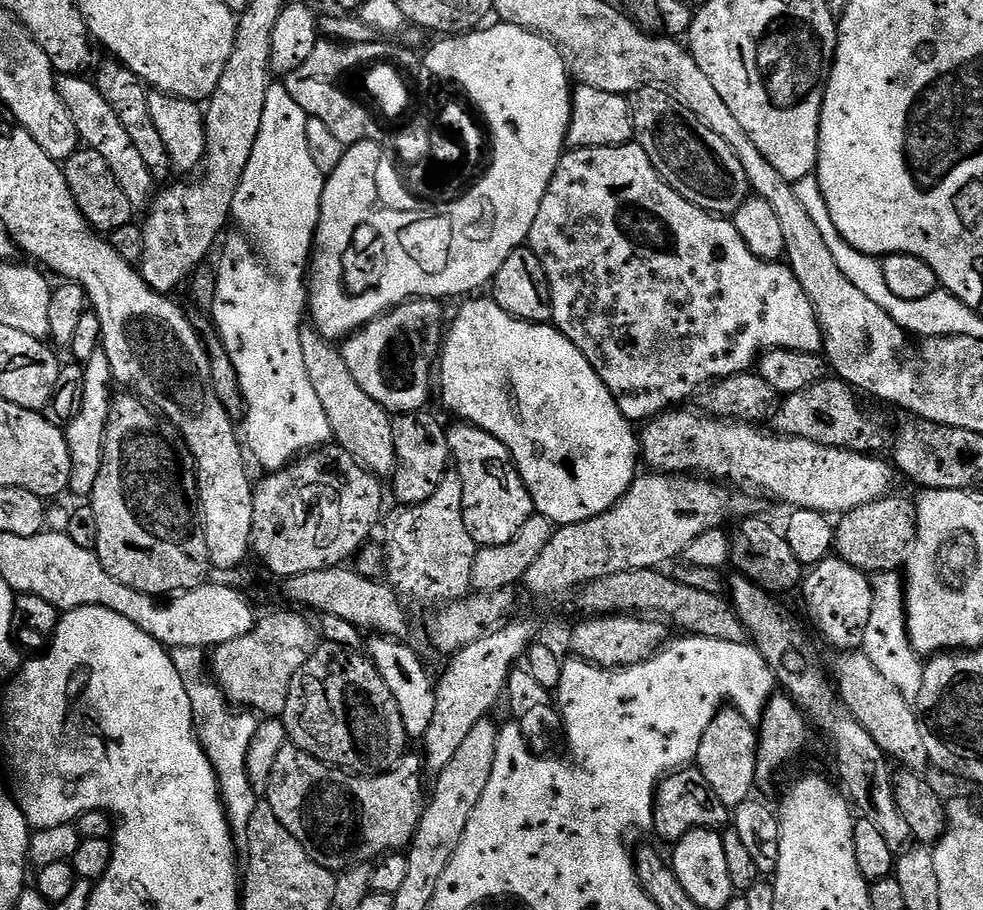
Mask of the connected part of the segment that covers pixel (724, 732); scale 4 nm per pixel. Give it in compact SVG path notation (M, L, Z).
M725 706L706 726L702 742L698 742L698 754L694 767L706 778L706 786L730 810L746 802L753 795L752 787L758 784L756 779L756 742L757 729L753 721L748 720L737 708Z

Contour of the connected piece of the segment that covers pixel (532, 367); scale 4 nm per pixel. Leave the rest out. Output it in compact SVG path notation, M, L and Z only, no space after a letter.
M468 298L461 303L465 304L457 310L452 325L449 328L447 325L446 331L443 333L442 347L438 357L438 396L440 392L441 402L456 415L456 418L494 434L494 438L498 438L498 442L502 442L502 446L506 446L506 450L510 450L512 460L532 499L533 509L539 515L545 516L552 525L563 526L586 522L590 518L610 510L624 497L626 490L638 475L636 460L638 464L641 451L638 432L632 429L635 427L624 417L622 410L618 410L616 399L610 394L610 390L606 390L606 386L602 382L602 378L598 378L594 366L590 366L590 362L586 362L582 350L578 350L578 346L574 346L574 342L567 340L556 327L551 323L531 324L525 320L516 320L510 314L506 314L506 310L502 310L502 306L498 306L495 300L491 298L476 299L480 298Z

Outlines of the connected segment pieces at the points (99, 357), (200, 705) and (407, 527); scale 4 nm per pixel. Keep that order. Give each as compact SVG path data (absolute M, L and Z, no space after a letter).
M96 351L94 358L83 361L84 385L82 386L82 410L66 426L68 449L70 450L70 470L72 477L68 483L71 495L91 497L94 482L98 482L98 470L102 470L102 450L104 449L104 431L110 418L110 406L114 395L110 358L102 351Z
M174 648L171 653L174 666L182 678L182 686L186 686L186 694L190 694L192 727L196 729L196 738L204 747L204 753L216 772L216 781L220 784L220 798L228 814L228 825L232 827L233 837L243 837L250 814L258 802L258 793L250 786L245 764L246 750L250 750L250 742L256 733L257 717L251 711L237 710L224 699L223 690L210 675L205 649Z
M448 478L440 485L426 502L405 507L392 520L388 528L388 544L386 543L386 580L396 589L401 597L409 596L412 600L421 600L424 604L440 606L449 600L460 600L473 591L472 571L477 545L470 538L470 530L466 530L466 522L462 518L462 486L459 479Z

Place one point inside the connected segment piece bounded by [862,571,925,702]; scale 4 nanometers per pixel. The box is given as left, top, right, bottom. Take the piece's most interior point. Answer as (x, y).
(886, 642)

